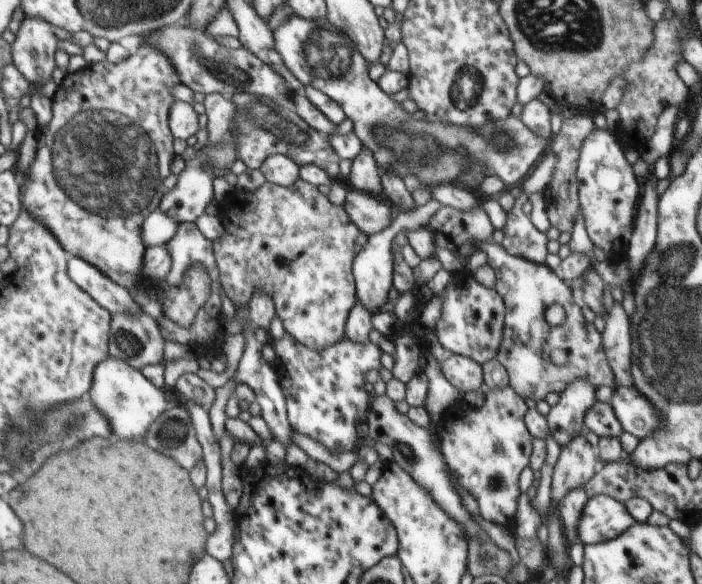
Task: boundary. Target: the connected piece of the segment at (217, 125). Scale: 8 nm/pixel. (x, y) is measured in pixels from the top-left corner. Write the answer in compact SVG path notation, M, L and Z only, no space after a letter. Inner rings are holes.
M211 93L203 101L208 117L208 142L218 145L231 130L231 122L235 115L235 104L220 93Z

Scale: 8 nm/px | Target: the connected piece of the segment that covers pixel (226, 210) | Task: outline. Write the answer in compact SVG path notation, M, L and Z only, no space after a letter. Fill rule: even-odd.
M302 179L289 187L266 181L258 190L236 189L227 194L218 203L218 217L224 234L213 241L213 251L221 286L236 307L248 307L255 290L263 290L272 297L285 332L300 344L321 351L346 338L345 324L357 301L352 263L368 242L368 235L350 220L342 205L330 203L317 186Z

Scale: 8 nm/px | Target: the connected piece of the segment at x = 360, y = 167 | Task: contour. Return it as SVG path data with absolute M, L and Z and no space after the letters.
M367 148L353 160L351 166L350 187L368 194L383 194L381 172L374 155Z

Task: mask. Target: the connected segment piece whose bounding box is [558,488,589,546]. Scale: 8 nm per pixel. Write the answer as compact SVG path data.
M576 488L571 490L558 504L558 514L569 546L580 542L578 526L588 499L589 496L583 488Z

